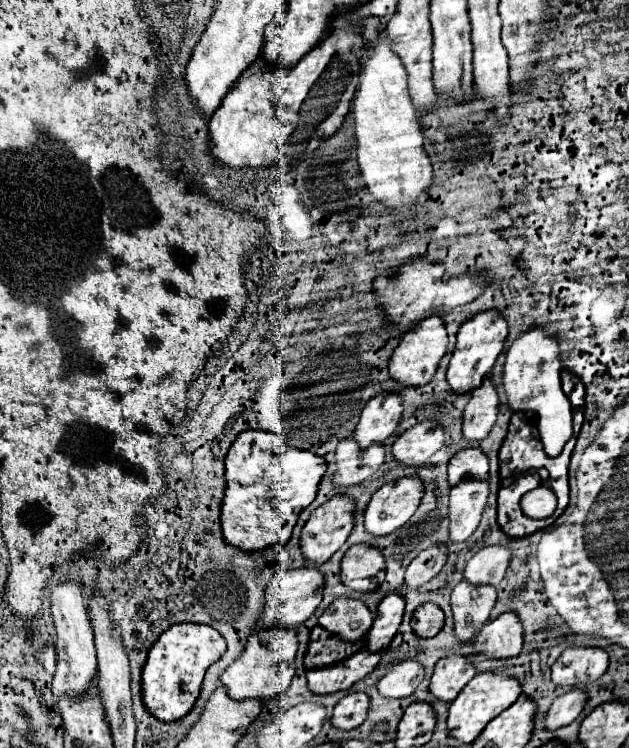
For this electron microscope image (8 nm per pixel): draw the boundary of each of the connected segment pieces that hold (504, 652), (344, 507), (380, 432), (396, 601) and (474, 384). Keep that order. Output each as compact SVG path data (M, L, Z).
M506 612L488 622L470 644L472 650L486 658L510 660L522 650L522 624L516 614Z
M334 496L316 508L302 528L300 552L308 562L324 564L346 542L354 526L354 500Z
M380 390L362 410L352 440L366 450L372 444L384 444L394 434L402 416L402 402L390 390Z
M388 594L376 612L374 624L364 638L364 650L370 652L386 652L388 644L392 642L404 614L404 600L398 594Z
M496 310L480 312L460 326L456 348L452 352L452 358L448 364L448 374L446 374L446 380L452 386L454 394L466 394L468 390L478 388L482 384L484 376L490 374L498 354L504 350L506 336L508 336L506 320Z

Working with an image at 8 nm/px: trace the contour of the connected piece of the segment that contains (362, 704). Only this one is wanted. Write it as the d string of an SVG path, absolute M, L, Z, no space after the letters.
M364 692L344 696L332 712L332 726L338 730L352 730L358 728L366 720L368 712L368 696Z

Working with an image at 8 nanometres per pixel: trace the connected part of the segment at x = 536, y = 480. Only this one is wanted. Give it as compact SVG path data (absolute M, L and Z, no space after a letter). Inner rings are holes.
M514 414L510 420L508 436L500 448L500 492L498 492L498 524L500 530L510 538L524 538L528 534L534 534L538 530L544 530L550 526L568 506L568 462L574 448L574 438L564 446L562 454L556 458L548 458L542 450L542 442L536 430L536 420L530 414ZM546 486L550 488L558 498L558 508L550 518L544 520L530 520L520 510L520 498L538 488Z

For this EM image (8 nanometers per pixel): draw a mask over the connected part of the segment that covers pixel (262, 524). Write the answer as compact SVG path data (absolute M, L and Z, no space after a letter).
M246 430L242 432L226 454L226 494L222 500L222 534L224 540L240 550L262 550L266 546L288 542L292 528L298 520L298 514L316 498L318 482L326 472L326 464L320 456L288 446L280 436L262 432L262 430Z

